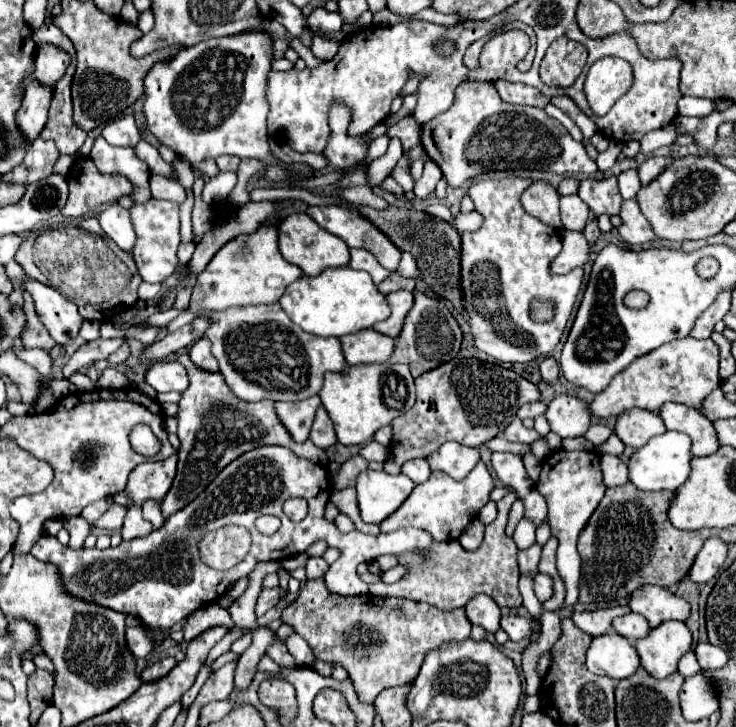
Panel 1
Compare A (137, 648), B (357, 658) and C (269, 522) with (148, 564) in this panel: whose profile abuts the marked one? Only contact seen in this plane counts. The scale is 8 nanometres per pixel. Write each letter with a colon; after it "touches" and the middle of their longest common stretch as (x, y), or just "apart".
A: touches (142, 629)
B: touches (342, 595)
C: touches (271, 515)

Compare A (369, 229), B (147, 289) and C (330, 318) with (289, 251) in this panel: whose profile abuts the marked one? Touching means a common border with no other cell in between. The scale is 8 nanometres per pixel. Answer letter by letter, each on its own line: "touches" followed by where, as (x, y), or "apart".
A: touches (326, 229)
B: apart
C: touches (324, 269)

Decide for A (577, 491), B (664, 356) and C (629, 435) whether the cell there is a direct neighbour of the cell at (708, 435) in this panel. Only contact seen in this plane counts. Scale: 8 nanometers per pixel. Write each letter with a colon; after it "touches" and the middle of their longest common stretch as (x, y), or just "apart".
A: apart
B: touches (680, 403)
C: touches (662, 420)

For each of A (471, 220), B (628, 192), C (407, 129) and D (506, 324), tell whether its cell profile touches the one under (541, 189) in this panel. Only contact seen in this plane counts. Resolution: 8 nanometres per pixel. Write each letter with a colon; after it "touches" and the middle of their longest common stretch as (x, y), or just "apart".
A: apart
B: apart
C: apart
D: touches (534, 215)

